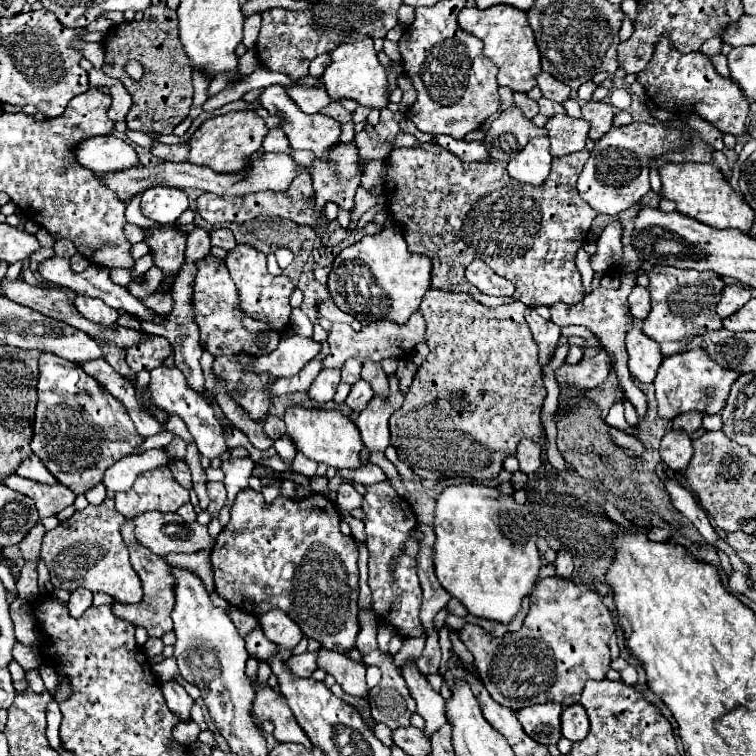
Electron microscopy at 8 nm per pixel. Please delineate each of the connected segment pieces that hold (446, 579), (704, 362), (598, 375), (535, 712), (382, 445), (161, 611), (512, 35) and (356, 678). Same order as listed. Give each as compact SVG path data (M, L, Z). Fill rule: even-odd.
M457 484L447 486L435 500L435 544L433 562L435 574L441 586L465 604L469 614L477 618L497 620L509 624L521 608L523 596L537 582L537 572L541 568L541 558L537 550L537 524L533 516L519 506L513 496L501 494L497 488L483 484Z
M691 350L667 356L653 382L659 416L665 420L673 420L675 416L691 410L697 410L701 414L719 414L725 408L729 388L737 378L739 376L735 374L735 370L719 366L705 354L705 350Z
M577 336L569 338L569 344L581 346L585 350L585 358L583 358L583 362L579 362L577 366L571 366L571 368L559 366L559 370L555 370L555 380L559 386L587 392L587 390L595 388L597 384L601 384L607 378L607 374L613 370L611 358L609 358L607 350L603 350L601 344L587 348L585 340L581 340Z
M533 704L517 710L517 718L527 736L539 744L557 744L561 738L561 704Z
M387 374L389 378L389 396L373 396L369 406L357 416L355 424L361 432L361 440L367 450L385 450L389 446L389 418L399 406L403 406L403 392L399 390L399 378Z
M125 520L125 524L121 526L121 534L123 534L123 540L127 544L129 552L131 552L131 564L133 564L135 572L139 574L141 582L143 582L145 596L143 596L143 600L139 604L119 604L119 602L115 602L113 604L113 612L119 618L123 618L123 620L127 620L127 622L131 622L135 626L143 626L151 638L161 638L165 632L173 630L171 610L175 606L175 594L173 594L173 576L169 572L169 564L161 556L153 554L149 548L141 546L135 540L133 520Z
M493 6L489 10L479 8L463 8L459 12L459 26L481 38L485 42L485 56L497 64L499 68L499 86L509 86L515 92L529 92L537 82L537 74L541 72L541 60L539 60L539 48L535 44L533 30L527 22L527 14L523 10L517 10L513 6Z
M319 650L319 658L317 658L319 668L323 668L327 674L335 676L337 684L343 688L345 694L351 696L367 696L369 688L365 684L365 666L359 662L353 662L349 656L345 654L337 654L337 652L329 652L329 650Z

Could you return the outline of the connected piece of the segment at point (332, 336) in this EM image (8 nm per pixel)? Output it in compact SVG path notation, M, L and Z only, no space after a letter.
M415 312L413 318L409 318L409 324L405 326L399 326L389 320L377 320L369 326L363 326L363 330L359 332L355 332L349 324L333 324L327 342L329 342L329 356L325 358L323 368L341 368L345 360L351 356L359 360L371 358L375 362L381 362L383 358L401 358L411 354L419 342L425 342L425 320L419 312Z

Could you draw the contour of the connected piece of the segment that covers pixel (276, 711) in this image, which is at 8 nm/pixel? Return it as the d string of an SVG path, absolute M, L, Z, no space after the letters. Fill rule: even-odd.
M255 684L255 698L251 706L251 714L255 714L257 726L265 720L269 720L275 726L275 738L279 742L299 742L305 748L311 748L311 740L301 730L301 726L295 722L283 694L275 692L271 686Z

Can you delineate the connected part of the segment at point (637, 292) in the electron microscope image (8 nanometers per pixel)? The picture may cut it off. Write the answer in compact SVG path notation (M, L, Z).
M633 288L633 292L629 294L629 306L631 306L631 316L635 320L645 320L649 314L649 292L647 288Z

